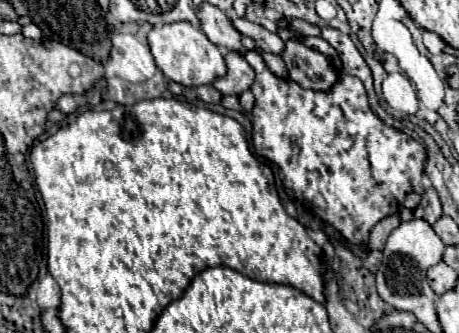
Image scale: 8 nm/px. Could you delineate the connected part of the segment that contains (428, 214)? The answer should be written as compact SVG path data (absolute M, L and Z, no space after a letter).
M430 187L424 191L422 195L422 201L418 203L418 207L414 209L414 217L418 219L424 219L428 221L430 225L436 223L436 219L442 217L442 205L440 205L440 199L438 199L438 193Z

